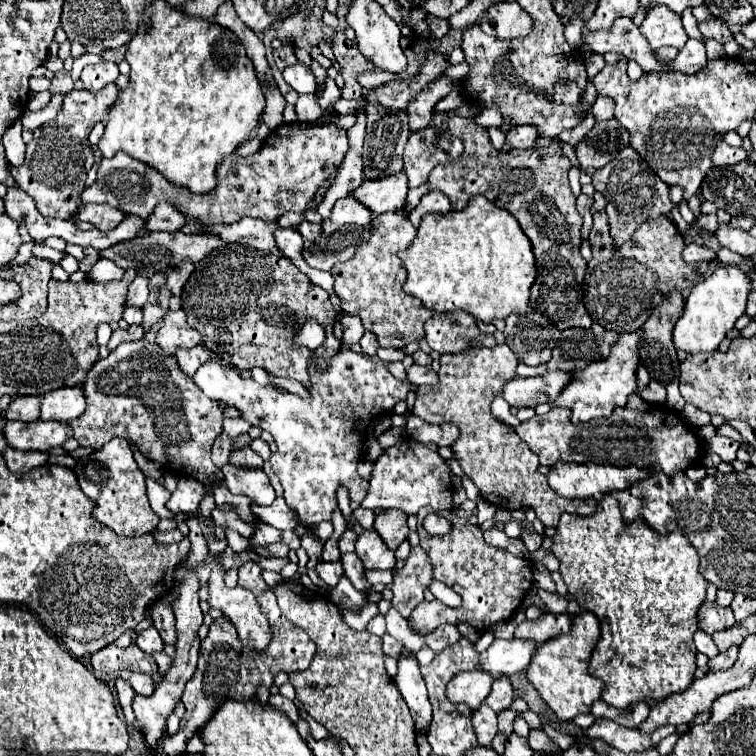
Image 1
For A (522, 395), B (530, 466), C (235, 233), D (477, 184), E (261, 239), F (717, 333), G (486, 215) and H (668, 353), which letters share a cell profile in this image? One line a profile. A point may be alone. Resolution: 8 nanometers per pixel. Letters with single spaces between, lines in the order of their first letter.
A
B
C E
D
F
G
H

